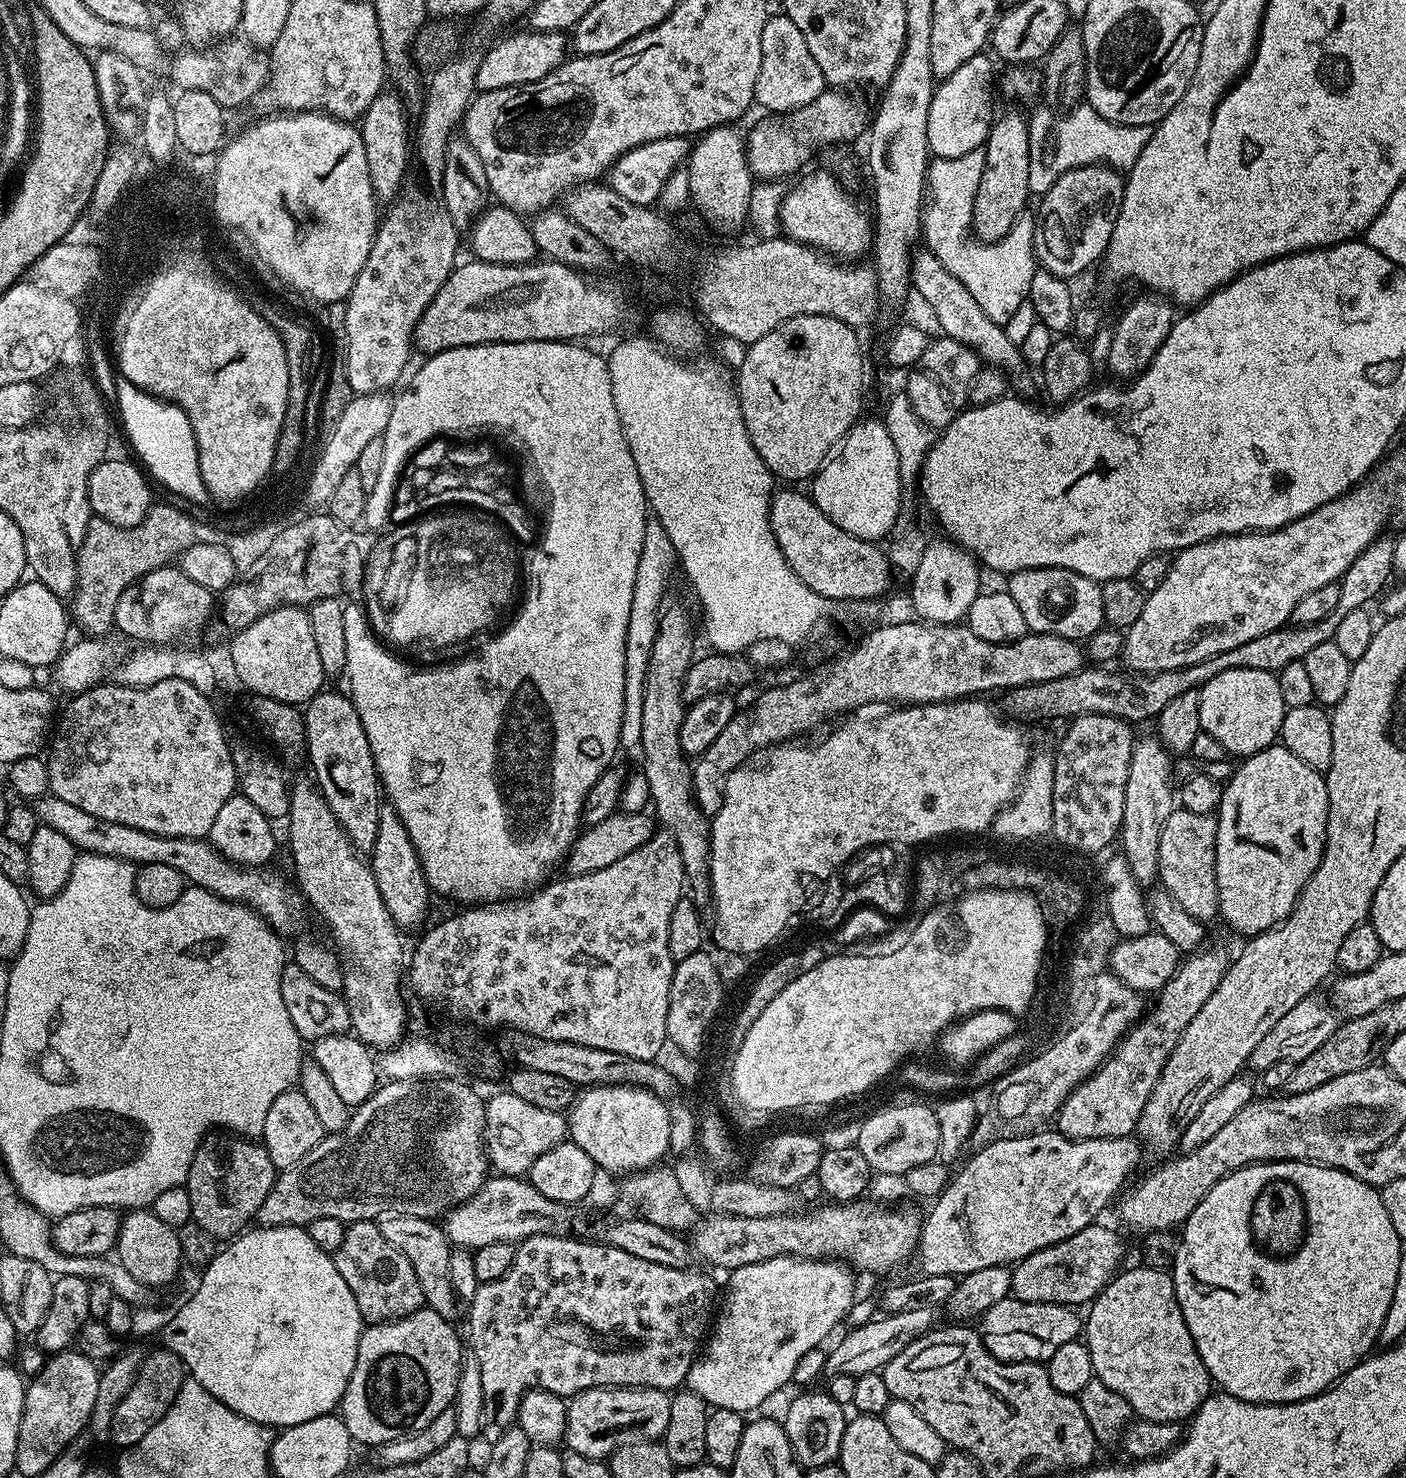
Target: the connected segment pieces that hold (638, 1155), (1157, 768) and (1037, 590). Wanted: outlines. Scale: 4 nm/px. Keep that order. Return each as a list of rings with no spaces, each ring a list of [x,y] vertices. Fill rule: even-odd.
[[[597,1084],[583,1089],[566,1113],[568,1136],[596,1163],[597,1169],[619,1174],[642,1172],[669,1155],[670,1114],[661,1097],[631,1084]]]
[[[1156,734],[1133,739],[1130,774],[1126,774],[1126,802],[1122,806],[1122,822],[1118,837],[1119,851],[1130,866],[1130,874],[1141,886],[1156,884],[1160,875],[1158,845],[1162,842],[1162,826],[1174,810],[1174,756]]]
[[[1035,568],[1029,572],[1014,572],[1007,580],[1006,590],[1010,598],[1014,598],[1018,610],[1022,610],[1022,618],[1026,618],[1029,633],[1054,634],[1079,641],[1105,627],[1102,594],[1097,581],[1065,568]]]

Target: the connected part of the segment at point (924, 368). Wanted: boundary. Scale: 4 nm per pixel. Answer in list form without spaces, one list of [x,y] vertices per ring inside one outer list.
[[[947,338],[939,339],[933,339],[929,343],[928,349],[920,355],[918,362],[912,365],[907,373],[908,381],[902,386],[902,392],[908,396],[914,414],[932,430],[942,430],[954,417],[964,411],[968,404],[970,386],[982,367],[982,361],[974,354],[974,350],[962,346],[962,342],[954,342]]]

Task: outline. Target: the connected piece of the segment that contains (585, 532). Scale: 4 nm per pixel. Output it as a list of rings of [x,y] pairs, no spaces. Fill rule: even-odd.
[[[531,340],[530,342],[518,342],[517,344],[475,344],[474,346],[466,346],[465,348],[451,348],[445,352],[437,352],[429,355],[428,360],[416,372],[416,377],[412,380],[412,385],[405,390],[399,397],[395,397],[392,405],[392,413],[390,414],[390,422],[386,422],[386,430],[384,431],[384,445],[386,446],[384,460],[382,462],[382,471],[378,477],[378,482],[374,486],[374,490],[368,493],[368,501],[366,502],[366,510],[364,511],[363,523],[369,524],[372,528],[383,529],[384,523],[389,523],[392,515],[392,506],[397,499],[398,493],[396,488],[400,484],[400,474],[404,470],[404,464],[414,454],[414,450],[418,450],[420,440],[428,440],[428,435],[435,435],[436,432],[447,433],[455,437],[477,437],[484,438],[484,435],[489,432],[492,436],[501,436],[506,443],[512,448],[517,448],[520,452],[525,452],[528,455],[530,463],[536,467],[536,472],[540,475],[540,480],[544,483],[544,488],[548,491],[548,521],[545,522],[544,528],[542,524],[542,535],[539,537],[540,548],[544,552],[536,552],[532,556],[532,565],[529,566],[528,572],[526,568],[526,584],[528,580],[528,593],[523,593],[522,600],[525,604],[519,605],[520,613],[516,616],[516,621],[505,630],[501,636],[496,636],[488,645],[485,646],[481,652],[473,651],[471,654],[465,655],[463,658],[441,664],[439,666],[413,666],[411,663],[403,664],[399,660],[399,655],[391,656],[387,652],[385,645],[374,635],[372,629],[369,627],[369,621],[365,613],[365,609],[358,603],[349,603],[344,610],[344,617],[346,618],[346,681],[348,680],[347,691],[350,693],[350,699],[354,707],[358,710],[358,718],[362,722],[362,726],[366,730],[366,738],[370,742],[370,750],[374,758],[374,766],[376,767],[376,775],[379,776],[382,785],[383,795],[386,797],[387,803],[392,805],[392,811],[398,814],[398,818],[402,818],[402,826],[406,826],[406,834],[410,834],[410,842],[414,842],[414,850],[420,859],[420,865],[424,871],[425,878],[428,879],[428,887],[433,893],[436,892],[440,896],[449,896],[452,900],[461,900],[461,905],[464,906],[492,906],[497,902],[508,902],[513,898],[523,897],[525,894],[531,894],[541,887],[553,875],[551,874],[555,868],[567,857],[569,850],[572,849],[572,843],[575,842],[578,833],[582,828],[582,813],[584,810],[584,799],[586,794],[590,794],[590,786],[594,786],[594,782],[598,782],[598,778],[605,770],[613,763],[612,760],[616,756],[616,747],[620,744],[620,727],[624,724],[624,715],[626,709],[624,706],[624,663],[626,662],[626,630],[630,622],[630,602],[634,602],[634,578],[638,574],[638,558],[642,550],[642,542],[646,534],[646,526],[650,519],[650,509],[648,507],[648,499],[642,490],[642,478],[638,478],[638,466],[634,466],[634,454],[630,454],[630,446],[626,442],[626,434],[622,434],[622,422],[618,422],[618,410],[614,410],[614,394],[610,390],[610,374],[608,373],[608,362],[603,355],[599,356],[596,352],[591,352],[588,348],[583,348],[585,345],[580,342],[572,342],[567,346],[563,340]]]

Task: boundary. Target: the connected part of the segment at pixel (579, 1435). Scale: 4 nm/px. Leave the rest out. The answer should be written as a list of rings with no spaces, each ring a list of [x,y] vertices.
[[[591,1388],[579,1392],[567,1401],[568,1429],[563,1443],[567,1451],[607,1460],[623,1444],[659,1441],[670,1423],[671,1401],[672,1396],[662,1388]]]

